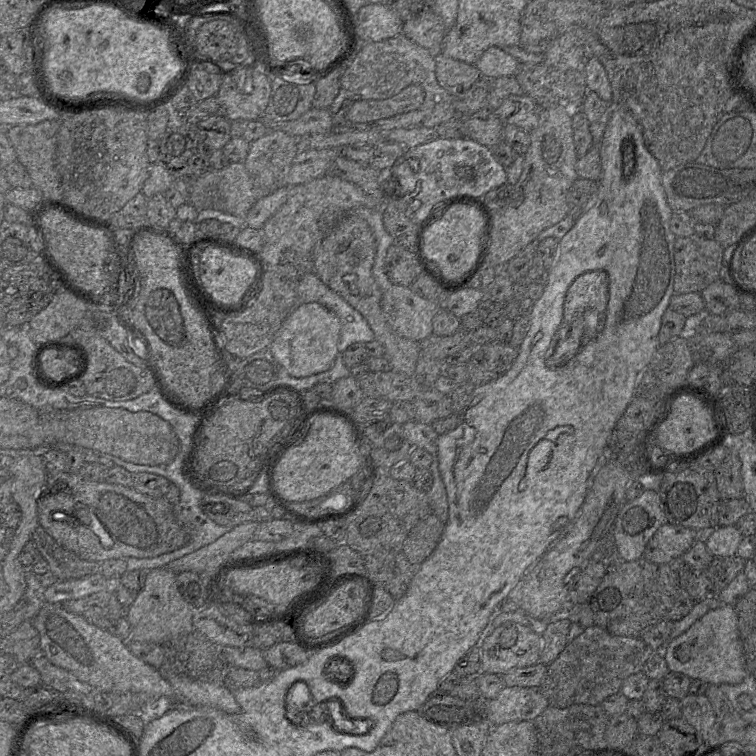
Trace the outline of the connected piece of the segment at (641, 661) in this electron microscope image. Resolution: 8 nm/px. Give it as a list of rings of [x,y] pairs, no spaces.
[[[593,625],[585,628],[547,665],[539,690],[551,706],[565,708],[572,704],[600,705],[606,698],[620,691],[628,676],[642,671],[653,653],[640,637],[613,636]]]

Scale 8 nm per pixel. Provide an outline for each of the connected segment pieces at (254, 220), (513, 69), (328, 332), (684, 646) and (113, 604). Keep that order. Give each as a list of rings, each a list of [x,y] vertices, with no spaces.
[[[284,186],[271,194],[260,199],[247,213],[245,217],[218,211],[214,209],[202,209],[198,212],[196,225],[206,219],[217,219],[220,223],[231,223],[242,229],[249,226],[254,229],[262,229],[266,221],[272,217],[287,201],[290,188],[294,186]]]
[[[491,46],[474,65],[481,72],[482,78],[495,79],[501,76],[515,76],[520,63],[502,48]]]
[[[310,302],[296,307],[283,322],[269,347],[275,360],[292,377],[304,378],[328,371],[338,354],[341,322],[325,306]]]
[[[734,605],[710,610],[683,634],[669,640],[662,653],[671,672],[683,673],[709,684],[739,684],[747,674]]]
[[[103,590],[85,598],[60,603],[68,612],[82,615],[93,625],[109,630],[126,615],[126,609],[112,590]]]

